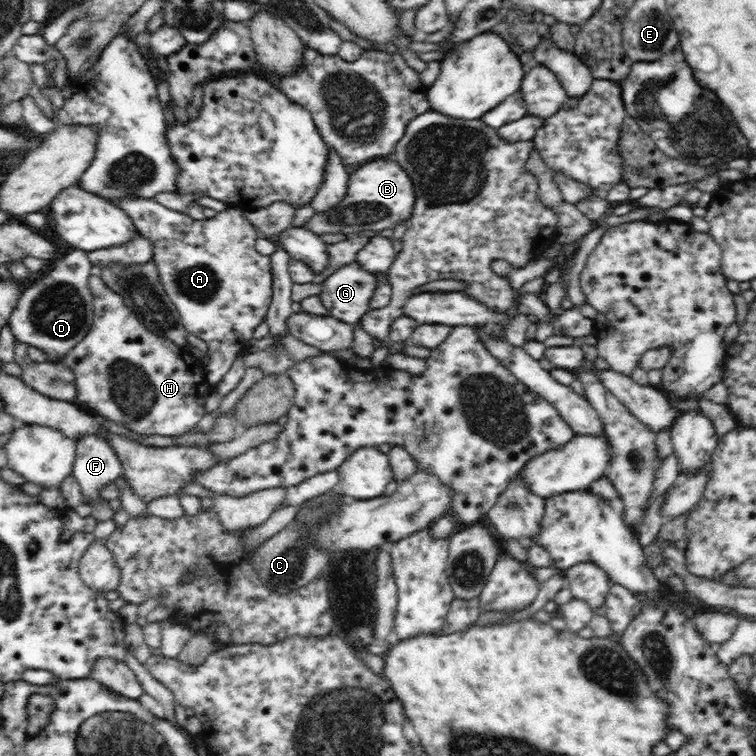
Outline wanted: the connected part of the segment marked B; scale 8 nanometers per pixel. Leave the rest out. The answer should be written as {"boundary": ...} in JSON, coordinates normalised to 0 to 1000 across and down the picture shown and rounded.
{"boundary":[[[520,209],[497,210],[474,218],[474,224],[460,233],[458,261],[444,276],[429,283],[415,279],[415,286],[405,294],[403,300],[421,312],[452,308],[463,313],[481,304],[500,307],[544,288],[549,266],[548,242],[526,214]]]}

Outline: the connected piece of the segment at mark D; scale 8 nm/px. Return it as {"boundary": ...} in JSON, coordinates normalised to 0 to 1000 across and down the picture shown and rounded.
{"boundary":[[[93,328],[93,336],[79,341],[70,357],[45,366],[46,373],[29,386],[11,423],[22,452],[52,460],[69,480],[78,480],[116,442],[124,429],[120,352],[118,333],[106,328],[95,333]]]}

